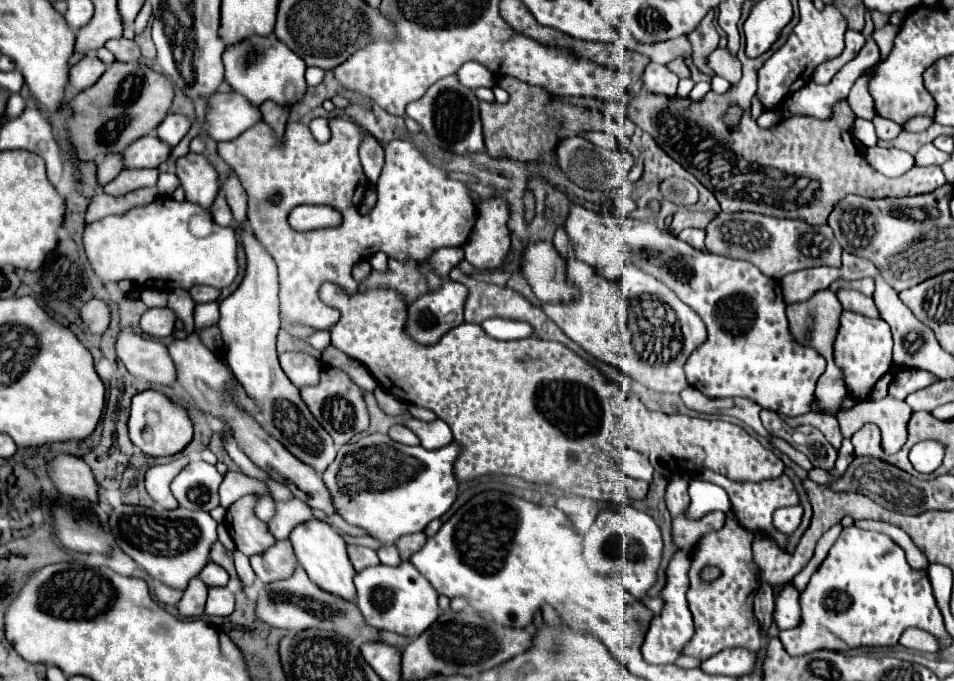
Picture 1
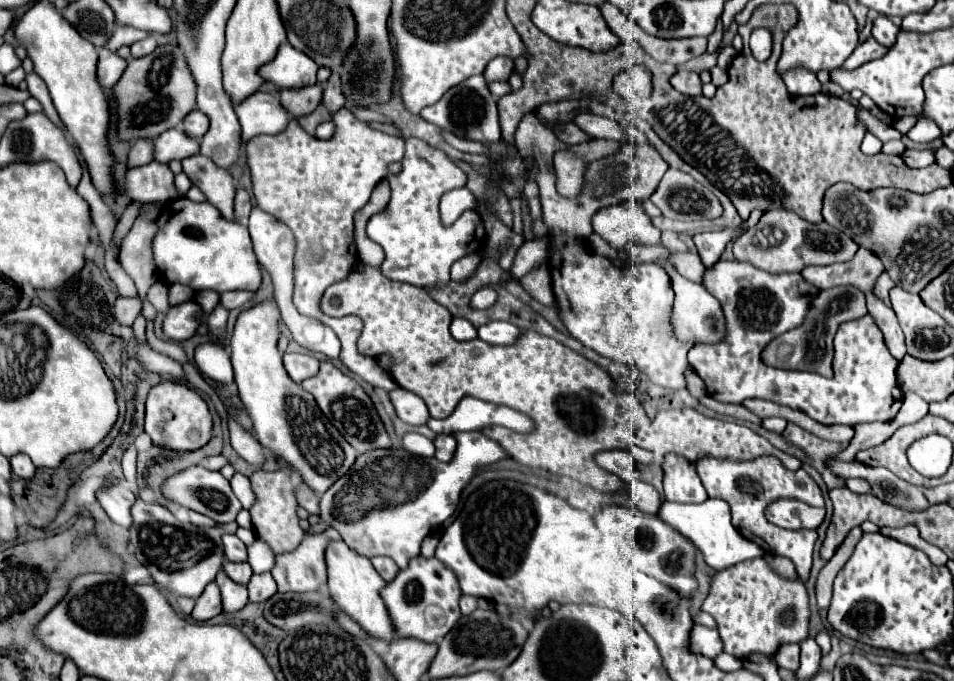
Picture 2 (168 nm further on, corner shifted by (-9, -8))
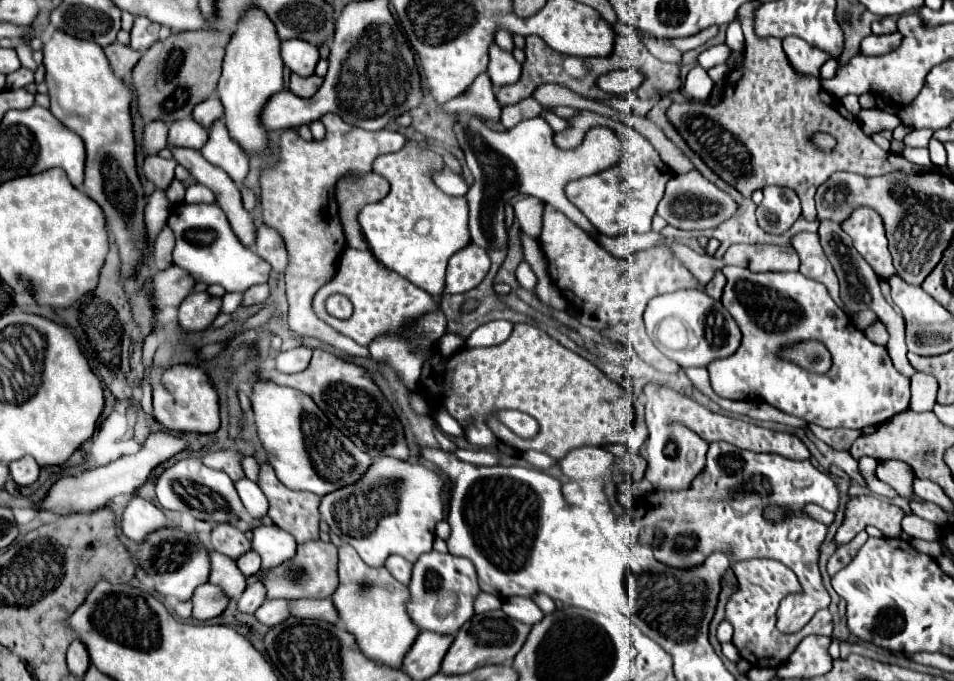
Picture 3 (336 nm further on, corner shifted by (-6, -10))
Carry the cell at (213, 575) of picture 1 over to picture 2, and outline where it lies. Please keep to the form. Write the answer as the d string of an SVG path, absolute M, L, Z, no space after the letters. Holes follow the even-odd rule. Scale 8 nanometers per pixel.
M224 563L222 569L232 581L238 581L238 585L246 585L252 577L252 569L248 563Z

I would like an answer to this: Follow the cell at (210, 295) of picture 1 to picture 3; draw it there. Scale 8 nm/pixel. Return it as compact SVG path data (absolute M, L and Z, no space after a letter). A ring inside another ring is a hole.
M267 283L255 285L255 287L247 289L247 291L243 293L243 305L249 307L249 305L259 305L259 303L263 303L263 301L269 297L269 291L271 291L271 289L269 289Z

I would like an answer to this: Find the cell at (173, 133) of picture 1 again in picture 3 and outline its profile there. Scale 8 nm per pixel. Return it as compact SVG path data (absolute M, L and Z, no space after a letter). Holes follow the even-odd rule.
M209 97L207 101L199 103L199 105L193 109L193 119L199 121L201 125L205 125L205 127L211 127L213 121L217 121L217 119L221 119L221 117L223 117L223 105L221 105L221 101L215 99L215 97Z

